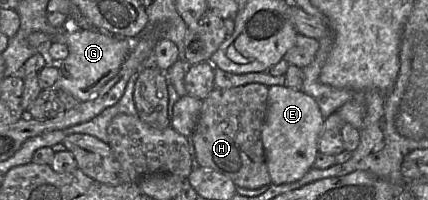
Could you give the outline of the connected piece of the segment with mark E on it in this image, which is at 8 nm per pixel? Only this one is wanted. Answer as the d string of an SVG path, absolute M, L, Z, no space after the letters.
M286 85L268 87L267 112L261 137L271 184L295 182L313 168L324 121L313 97Z

